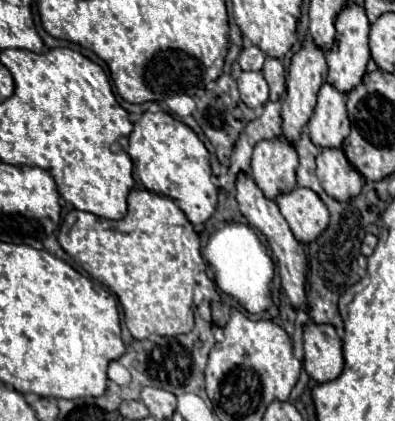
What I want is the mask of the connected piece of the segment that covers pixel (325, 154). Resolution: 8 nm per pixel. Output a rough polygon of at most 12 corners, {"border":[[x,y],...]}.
{"border":[[320,149],[316,177],[336,201],[360,193],[364,177],[342,149]]}

